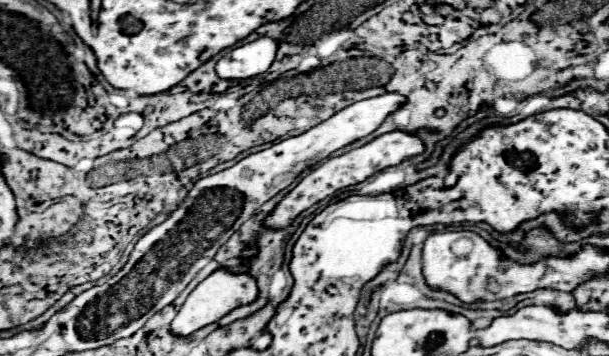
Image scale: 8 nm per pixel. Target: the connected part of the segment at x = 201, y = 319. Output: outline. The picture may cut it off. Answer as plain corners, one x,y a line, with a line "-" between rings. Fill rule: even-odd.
215,271
213,275
209,275
205,281
201,281
191,295
187,297
187,301
183,303
181,311
177,313
177,317
171,323
171,331
175,335
191,335
193,331
217,321
219,317
223,317
225,313
229,313
231,309
239,307
241,303
251,303
257,297
257,285
253,283
251,275
229,275
227,271

